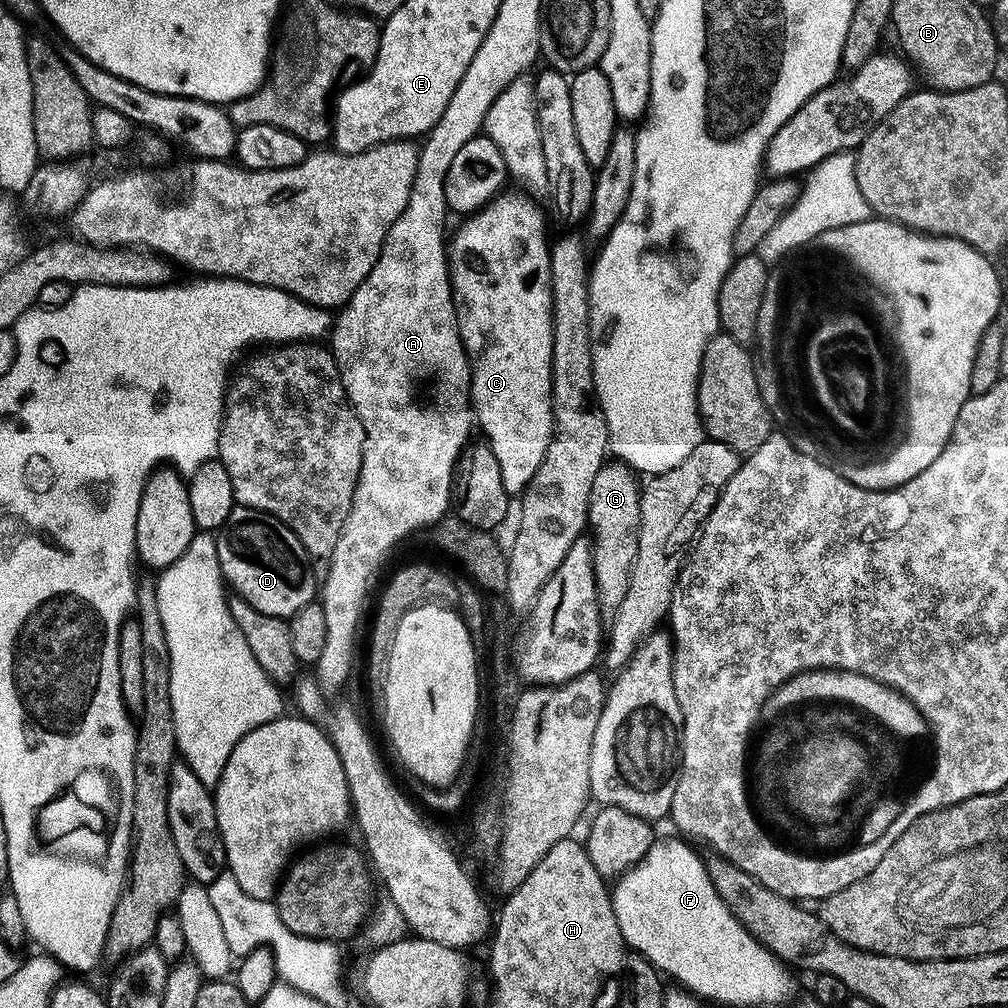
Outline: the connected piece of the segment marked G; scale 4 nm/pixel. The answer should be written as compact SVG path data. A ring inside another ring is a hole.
M612 458L600 467L598 475L594 478L594 486L590 486L586 528L589 533L592 531L592 561L600 613L608 622L626 598L633 562L637 558L642 484L636 479L638 476L633 468L623 460Z

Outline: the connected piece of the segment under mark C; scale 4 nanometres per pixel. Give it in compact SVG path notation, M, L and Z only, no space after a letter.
M509 190L501 191L499 194L492 197L479 212L471 213L467 217L468 220L456 232L456 237L451 237L450 247L448 249L448 271L452 278L452 303L456 305L456 321L458 322L458 330L460 331L460 340L464 344L464 350L468 353L472 363L472 391L470 393L470 403L474 413L475 423L478 428L481 428L483 439L488 441L488 444L494 450L494 458L498 458L498 466L502 466L502 486L506 486L509 497L516 498L523 493L524 489L528 487L528 483L534 478L534 474L538 470L538 466L542 466L544 455L548 449L548 444L552 440L552 336L554 329L554 313L552 310L552 248L550 247L550 240L548 242L548 224L544 221L544 212L535 204L531 195L520 192L508 192Z

